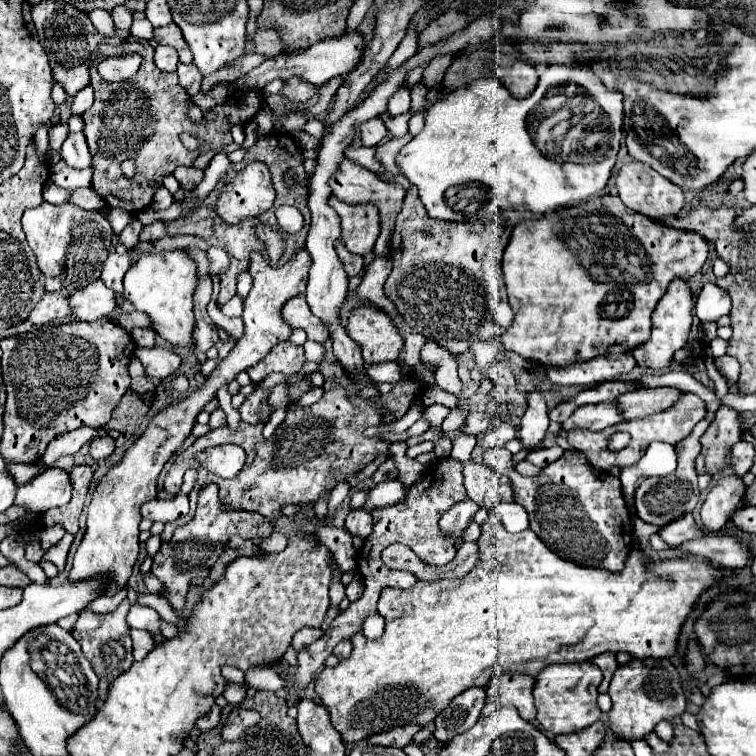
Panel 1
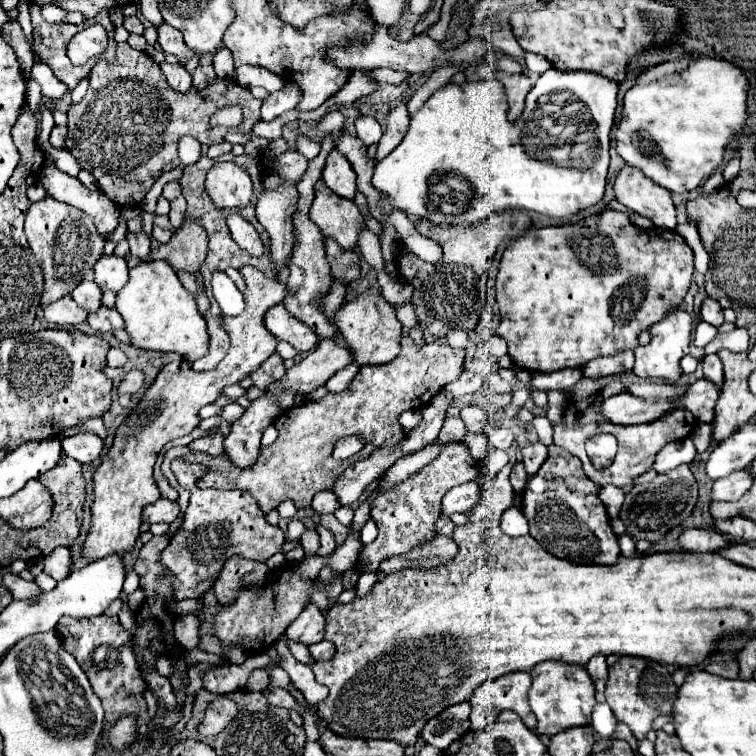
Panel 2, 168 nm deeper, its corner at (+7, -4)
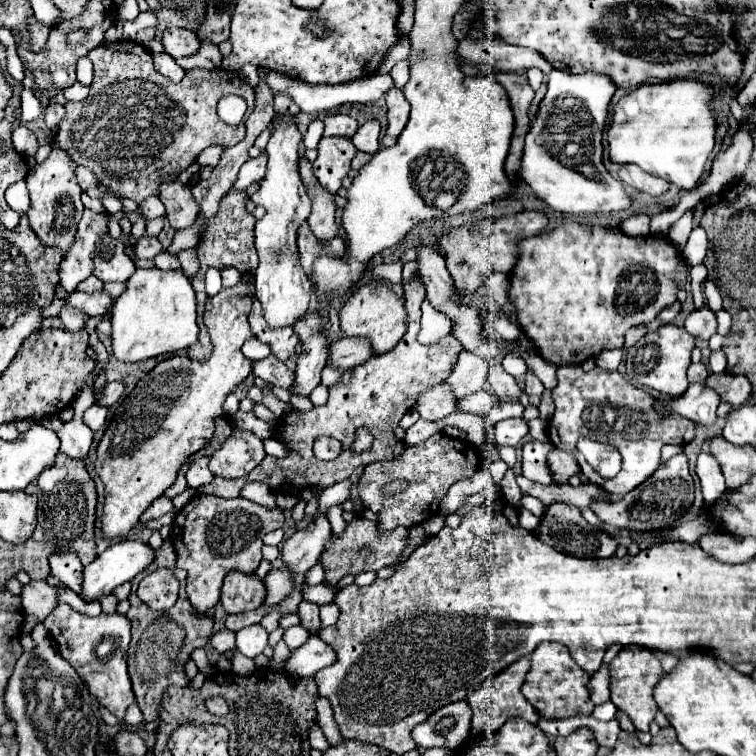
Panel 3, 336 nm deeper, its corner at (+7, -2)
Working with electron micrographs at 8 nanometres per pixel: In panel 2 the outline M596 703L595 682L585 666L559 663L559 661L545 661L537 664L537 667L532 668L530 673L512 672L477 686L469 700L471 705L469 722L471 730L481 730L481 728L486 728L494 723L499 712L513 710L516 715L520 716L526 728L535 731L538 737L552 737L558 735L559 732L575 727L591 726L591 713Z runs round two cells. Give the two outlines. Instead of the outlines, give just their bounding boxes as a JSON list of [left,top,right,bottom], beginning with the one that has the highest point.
[[529,661,597,736],[469,672,537,731]]

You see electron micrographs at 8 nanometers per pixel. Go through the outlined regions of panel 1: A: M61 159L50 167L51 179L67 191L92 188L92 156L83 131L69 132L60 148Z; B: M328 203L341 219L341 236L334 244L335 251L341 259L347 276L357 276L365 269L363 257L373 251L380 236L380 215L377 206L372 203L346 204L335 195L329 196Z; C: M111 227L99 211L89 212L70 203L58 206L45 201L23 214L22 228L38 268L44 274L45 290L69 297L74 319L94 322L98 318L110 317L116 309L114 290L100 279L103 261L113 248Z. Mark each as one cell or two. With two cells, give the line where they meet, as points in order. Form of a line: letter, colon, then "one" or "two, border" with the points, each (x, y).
A: two, border (62, 160), (73, 168), (90, 167)
B: two, border (340, 239), (350, 251), (362, 257)
C: two, border (99, 279), (95, 279), (77, 289), (69, 297)

